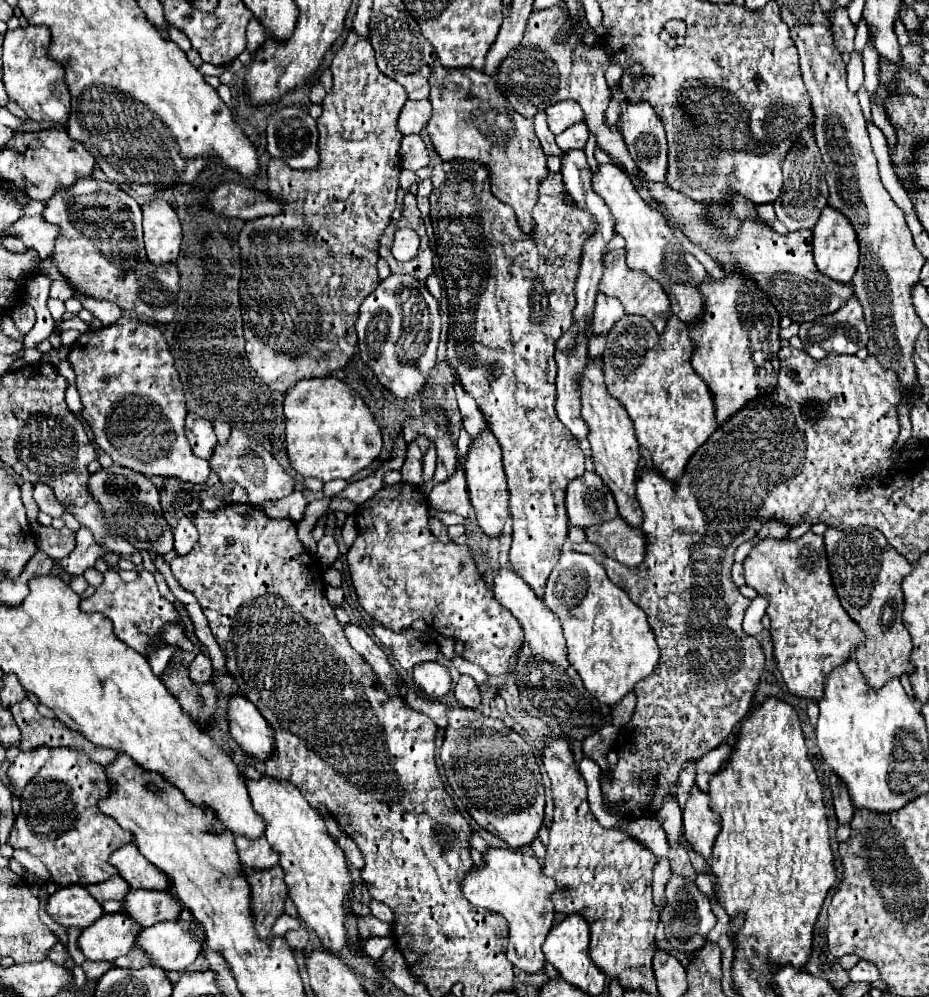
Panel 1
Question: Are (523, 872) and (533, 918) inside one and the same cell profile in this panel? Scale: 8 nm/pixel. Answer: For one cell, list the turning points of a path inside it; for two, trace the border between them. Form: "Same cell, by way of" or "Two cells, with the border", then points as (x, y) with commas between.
Same cell, by way of (531, 916)

